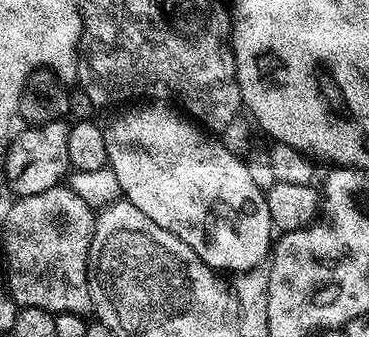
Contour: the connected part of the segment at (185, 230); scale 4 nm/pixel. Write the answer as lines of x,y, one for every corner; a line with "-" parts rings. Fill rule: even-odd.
166,103
139,105
142,105
139,109
120,114
108,125
108,167
120,179
125,200
144,211
152,223
160,223
164,231
173,231
184,239
184,243
188,243
188,247
192,247
208,267
219,271
231,269
234,275
259,268
271,256
276,228
269,215
266,193
256,187
252,175
248,175
247,162
228,151
217,136
201,128
198,130
194,126
197,124
177,108
169,109

